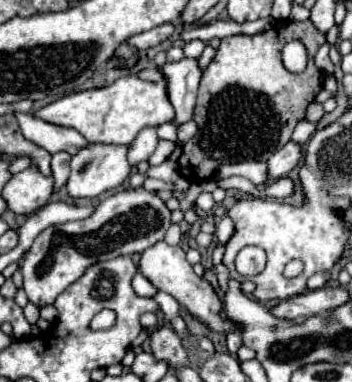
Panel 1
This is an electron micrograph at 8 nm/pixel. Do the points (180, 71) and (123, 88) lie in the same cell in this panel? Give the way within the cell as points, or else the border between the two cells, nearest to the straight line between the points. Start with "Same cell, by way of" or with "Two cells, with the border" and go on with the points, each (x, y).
Two cells, with the border (159, 68), (159, 70), (162, 72), (163, 78), (166, 79), (167, 98), (170, 100), (171, 106), (174, 107), (174, 121)

